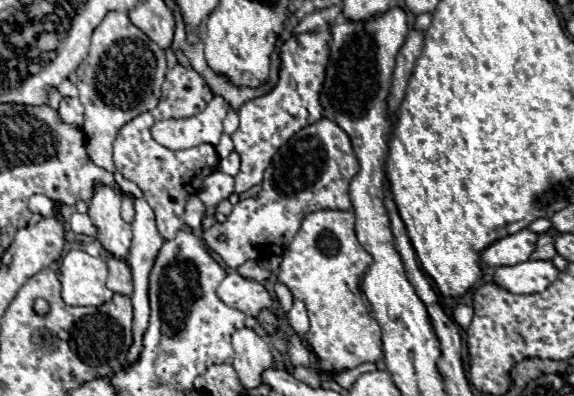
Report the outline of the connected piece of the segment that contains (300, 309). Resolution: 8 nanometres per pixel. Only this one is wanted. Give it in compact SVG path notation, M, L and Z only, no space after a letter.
M294 300L294 306L292 306L292 310L288 312L288 322L290 322L290 326L298 332L298 336L302 336L304 346L310 350L310 344L304 340L304 334L308 332L308 316L306 316L304 304L302 304L300 300Z

